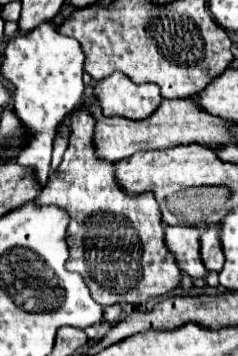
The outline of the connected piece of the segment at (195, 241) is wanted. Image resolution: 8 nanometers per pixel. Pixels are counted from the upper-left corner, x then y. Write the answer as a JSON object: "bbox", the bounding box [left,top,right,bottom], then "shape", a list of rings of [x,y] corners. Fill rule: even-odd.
{"bbox":[166,227,208,279],"shape":[[[166,227],[166,247],[192,279],[206,279],[208,271],[200,257],[200,231],[194,227]]]}

